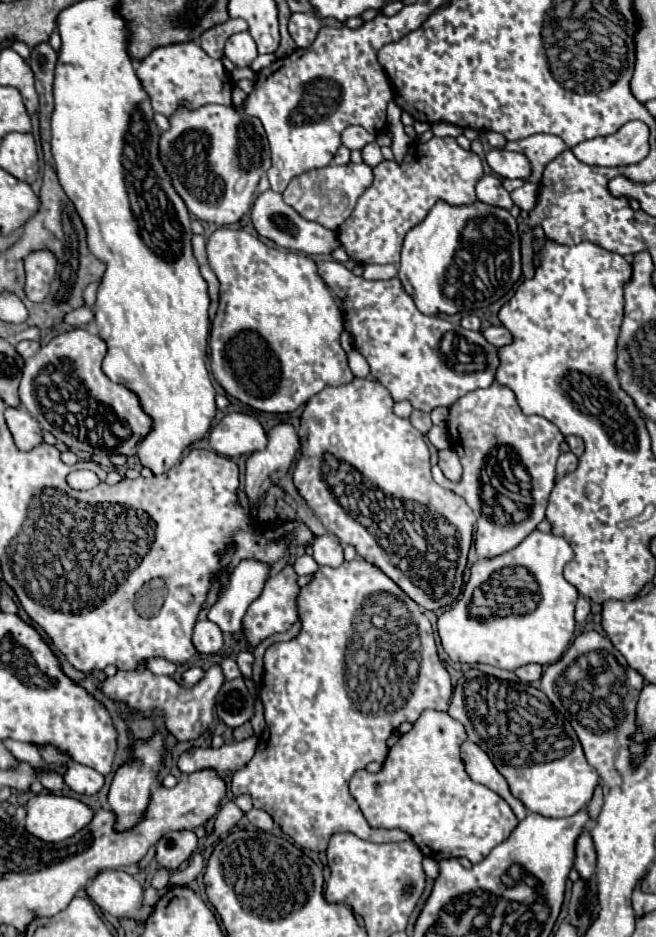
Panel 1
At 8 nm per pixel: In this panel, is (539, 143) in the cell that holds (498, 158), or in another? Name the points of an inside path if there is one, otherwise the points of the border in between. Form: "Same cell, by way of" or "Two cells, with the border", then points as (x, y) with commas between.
Two cells, with the border (504, 148), (506, 150), (509, 150), (510, 152), (519, 152), (520, 154), (526, 156), (526, 158), (530, 161), (531, 174), (527, 177), (527, 179)

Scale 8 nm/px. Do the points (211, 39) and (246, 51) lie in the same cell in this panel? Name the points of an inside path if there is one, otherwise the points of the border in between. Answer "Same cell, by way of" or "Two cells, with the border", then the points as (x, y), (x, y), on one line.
Two cells, with the border (225, 55), (224, 48), (226, 40), (228, 40), (230, 36), (233, 36), (238, 32), (247, 31)

